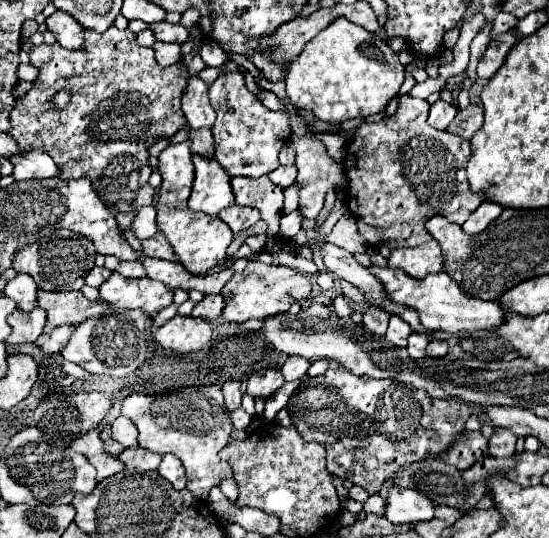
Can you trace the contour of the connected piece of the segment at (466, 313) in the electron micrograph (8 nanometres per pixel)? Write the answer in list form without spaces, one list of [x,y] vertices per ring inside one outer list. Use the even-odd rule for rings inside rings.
[[[371,265],[369,271],[383,283],[383,291],[391,303],[405,305],[413,311],[417,311],[421,325],[429,331],[443,329],[447,333],[457,333],[457,331],[489,331],[497,325],[503,323],[503,311],[499,303],[495,301],[483,301],[483,299],[473,299],[465,295],[459,285],[447,275],[447,273],[435,273],[427,275],[425,279],[413,279],[405,275],[403,271],[391,269],[391,267],[379,267]]]

